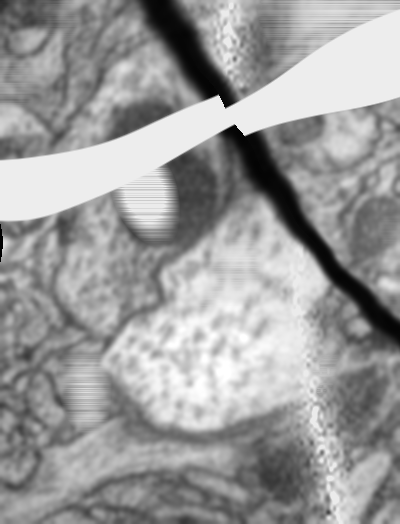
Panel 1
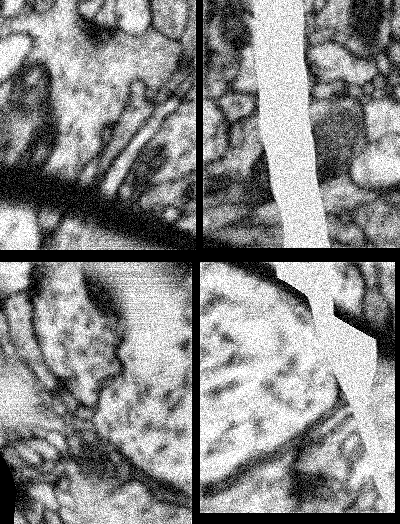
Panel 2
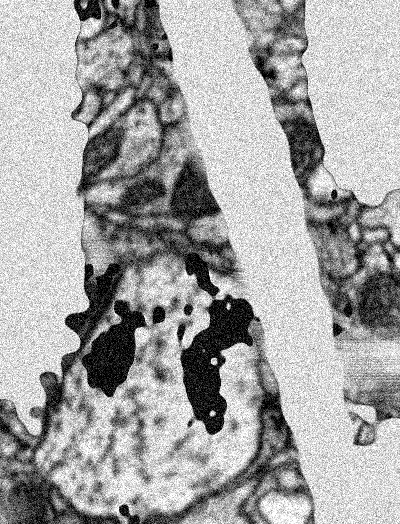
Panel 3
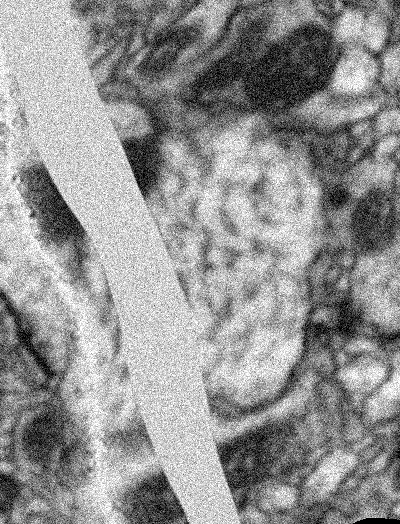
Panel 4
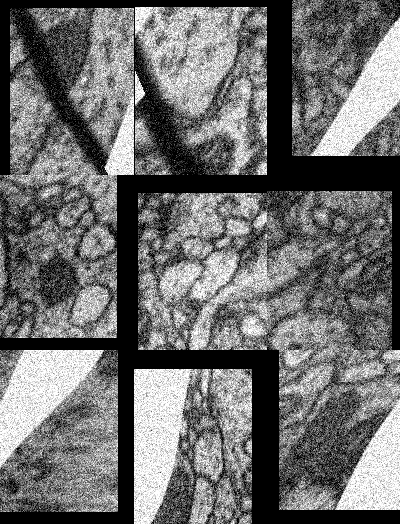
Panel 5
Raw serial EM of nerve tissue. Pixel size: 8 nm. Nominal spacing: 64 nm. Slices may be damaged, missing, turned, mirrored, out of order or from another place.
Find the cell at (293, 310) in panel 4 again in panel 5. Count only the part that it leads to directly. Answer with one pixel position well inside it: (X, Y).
(168, 11)

